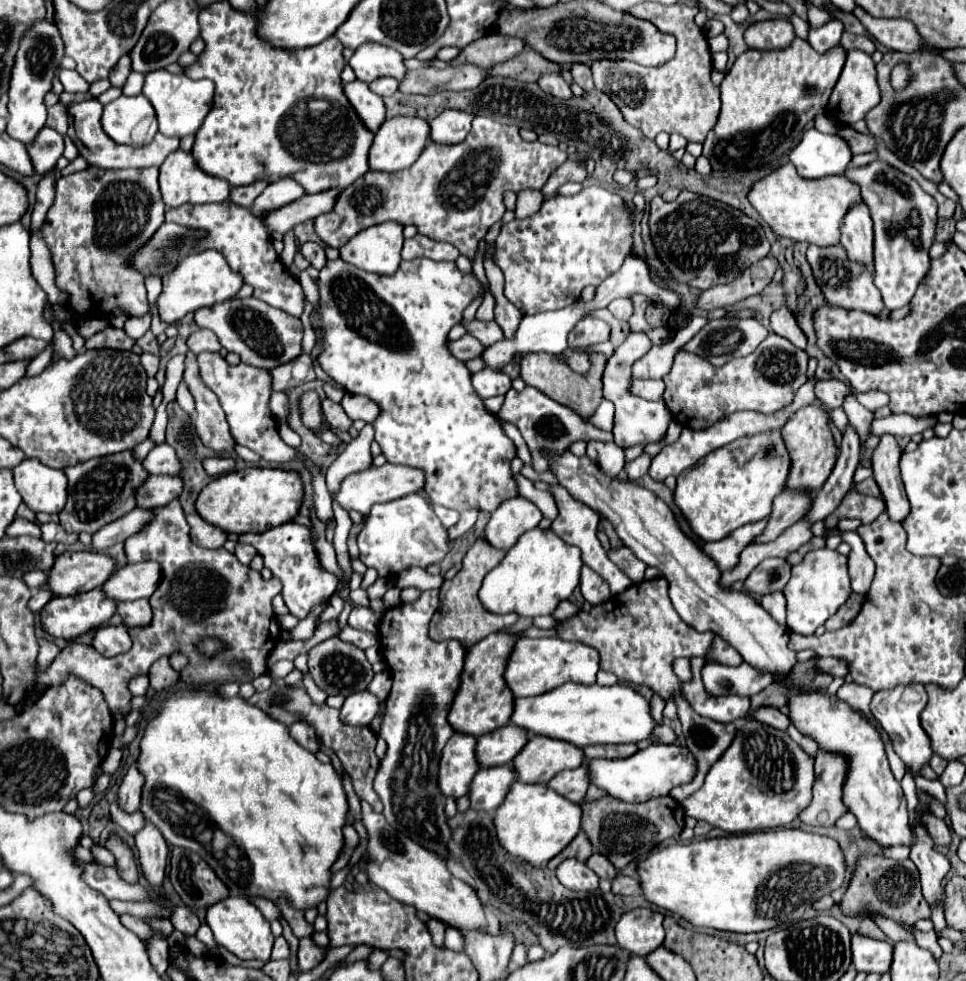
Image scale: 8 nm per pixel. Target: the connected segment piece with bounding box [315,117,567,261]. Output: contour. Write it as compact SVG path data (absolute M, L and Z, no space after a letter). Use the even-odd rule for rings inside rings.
M475 117L471 133L463 143L443 147L427 143L425 151L411 167L395 173L369 170L359 177L353 185L341 191L331 213L315 219L315 233L325 245L339 249L369 225L385 221L401 225L413 223L421 235L405 241L403 259L429 257L435 261L455 261L459 251L473 259L477 243L505 213L505 179L507 189L511 191L541 189L565 159L567 153L559 147L543 145L539 141L523 141L517 127L499 125L487 117ZM371 191L377 191L377 195L371 195Z

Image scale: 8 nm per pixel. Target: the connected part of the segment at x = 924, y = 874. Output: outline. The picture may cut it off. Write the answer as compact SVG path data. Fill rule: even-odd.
M913 819L913 831L917 835L915 845L911 847L911 861L917 865L921 873L921 885L925 899L933 905L937 899L943 899L943 887L941 879L949 871L949 861L945 855L937 853L933 849L933 839L929 839L929 833L925 831L923 823L915 823Z

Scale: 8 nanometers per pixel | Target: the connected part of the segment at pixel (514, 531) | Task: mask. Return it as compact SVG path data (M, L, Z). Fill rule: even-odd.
M517 495L513 499L507 499L505 503L501 503L501 507L497 507L497 511L493 511L483 535L491 545L499 549L511 549L517 539L525 531L537 527L541 519L541 509L533 501Z

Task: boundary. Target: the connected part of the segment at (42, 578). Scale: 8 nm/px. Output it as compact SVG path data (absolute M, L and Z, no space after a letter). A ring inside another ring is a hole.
M29 571L23 575L23 581L27 583L29 589L39 589L47 581L47 575L43 571Z

